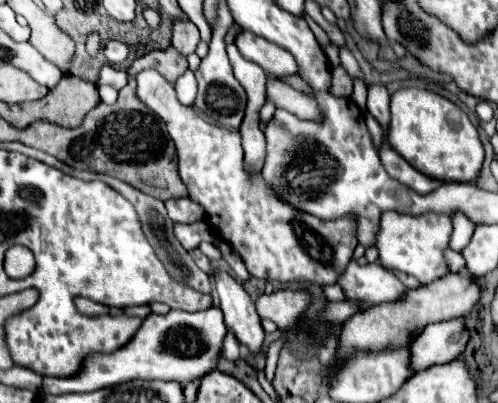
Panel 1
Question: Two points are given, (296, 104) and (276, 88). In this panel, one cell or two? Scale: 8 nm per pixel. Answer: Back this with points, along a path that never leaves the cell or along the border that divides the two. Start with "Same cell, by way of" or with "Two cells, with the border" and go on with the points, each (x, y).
Same cell, by way of (286, 96)

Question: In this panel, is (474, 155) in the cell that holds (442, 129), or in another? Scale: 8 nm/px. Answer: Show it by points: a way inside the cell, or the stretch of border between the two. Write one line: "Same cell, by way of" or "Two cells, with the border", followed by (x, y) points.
Same cell, by way of (457, 147)

